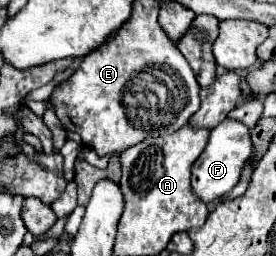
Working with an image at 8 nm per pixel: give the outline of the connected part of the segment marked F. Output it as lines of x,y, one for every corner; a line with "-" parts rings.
224,119
210,131
210,141
202,155
192,165
192,193
202,199
204,203
216,201
226,195
240,179
240,171
246,165
252,151
250,131
244,123
236,123
232,119

